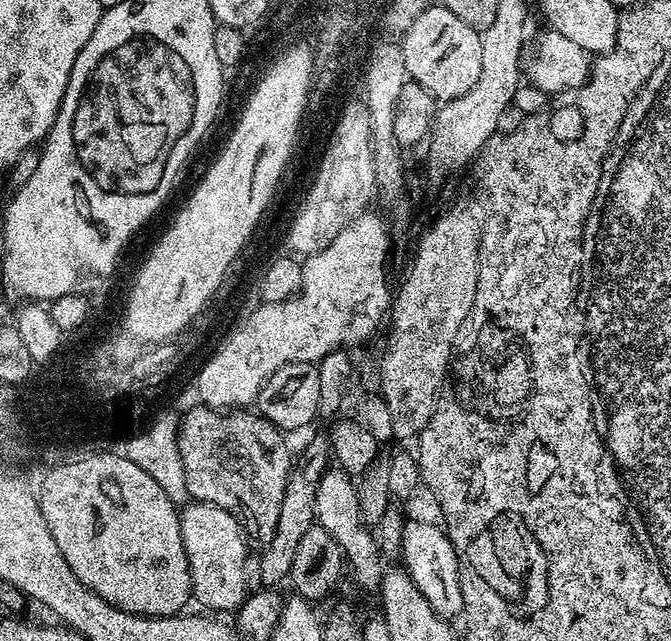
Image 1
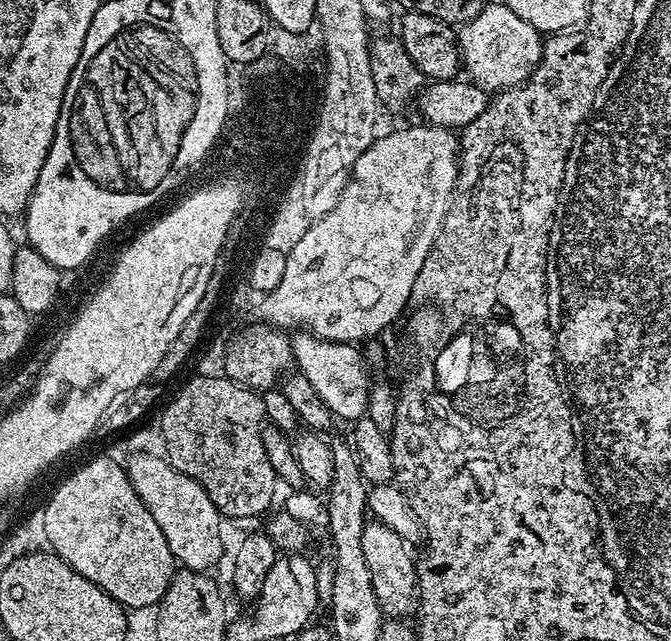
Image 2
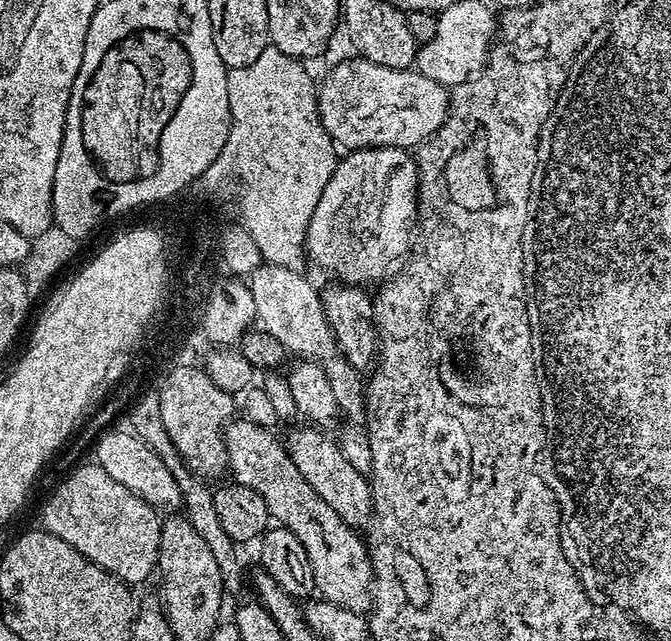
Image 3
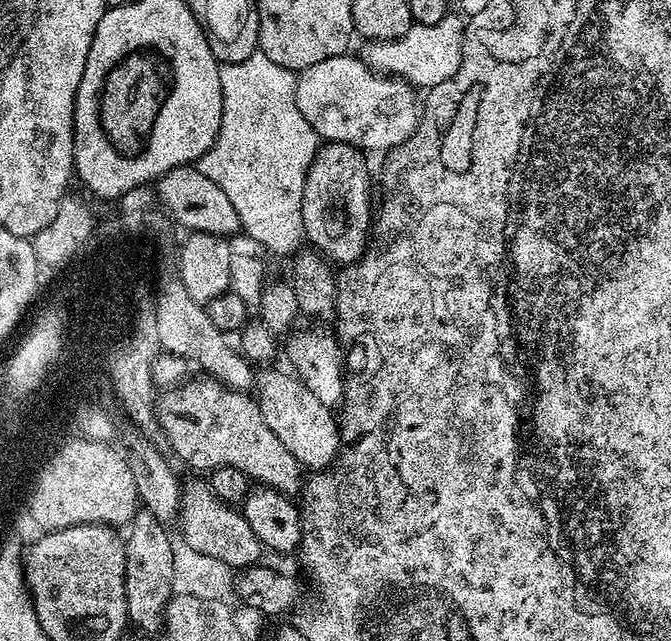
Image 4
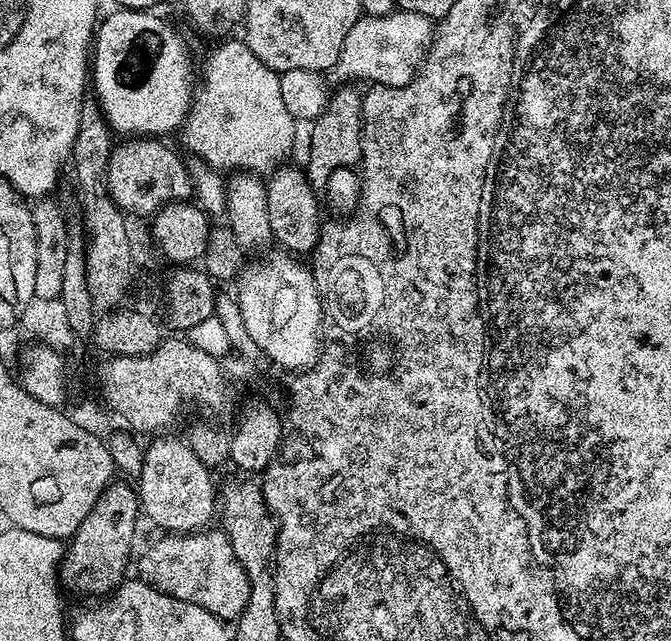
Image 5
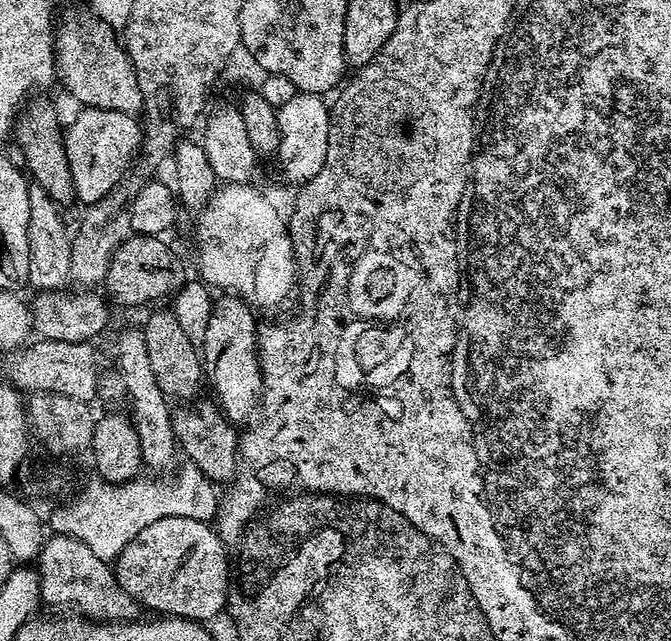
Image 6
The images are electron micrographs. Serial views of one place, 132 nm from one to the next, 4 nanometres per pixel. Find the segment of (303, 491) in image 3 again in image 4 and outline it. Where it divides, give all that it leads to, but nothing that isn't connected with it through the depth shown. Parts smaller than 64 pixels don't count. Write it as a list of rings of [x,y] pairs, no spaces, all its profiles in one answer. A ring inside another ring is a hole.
[[[213,378],[192,380],[163,393],[164,397],[155,401],[156,414],[164,440],[169,443],[176,456],[192,468],[211,470],[222,466],[234,466],[242,470],[249,481],[257,485],[273,488],[292,498],[302,488],[302,466],[278,442],[278,434],[266,426],[262,410],[247,391],[230,389],[222,381]]]

